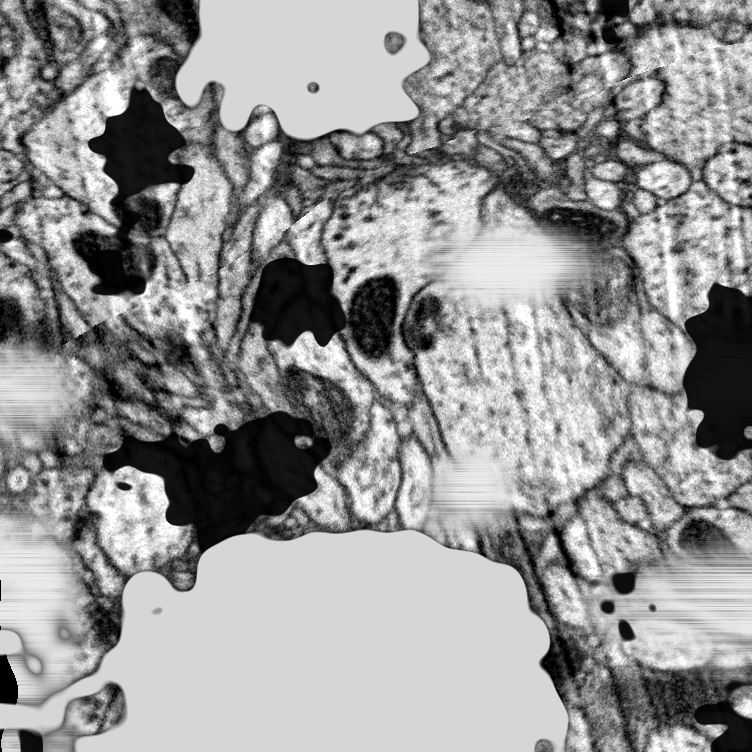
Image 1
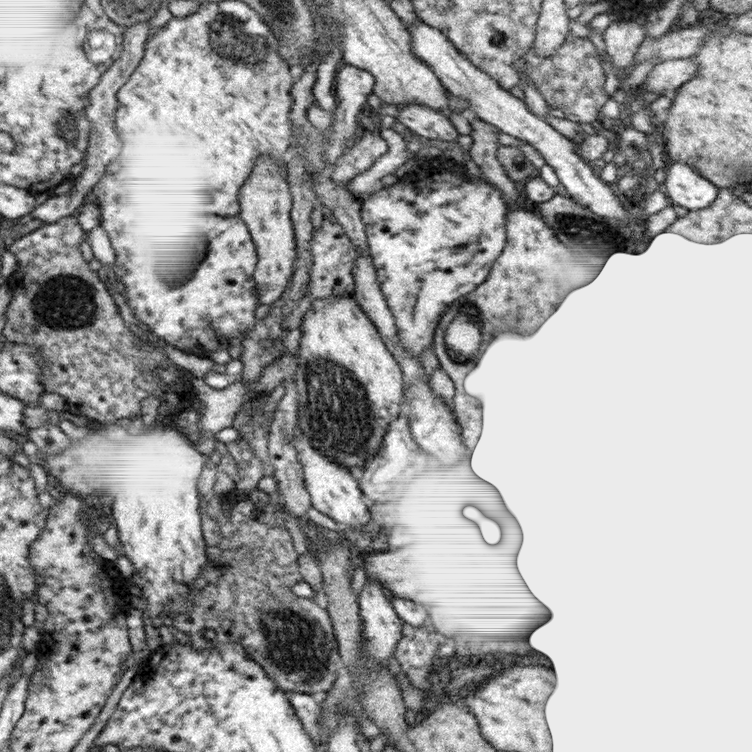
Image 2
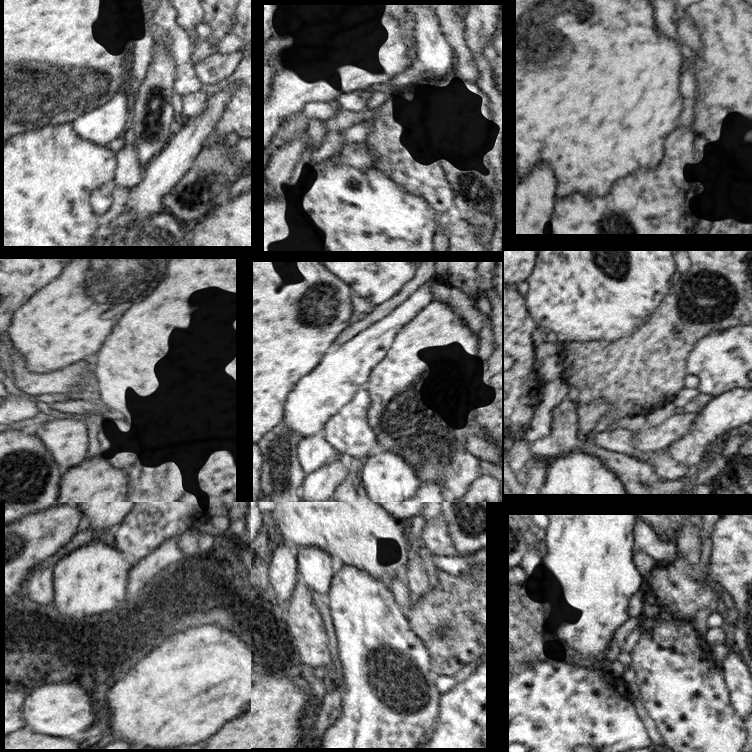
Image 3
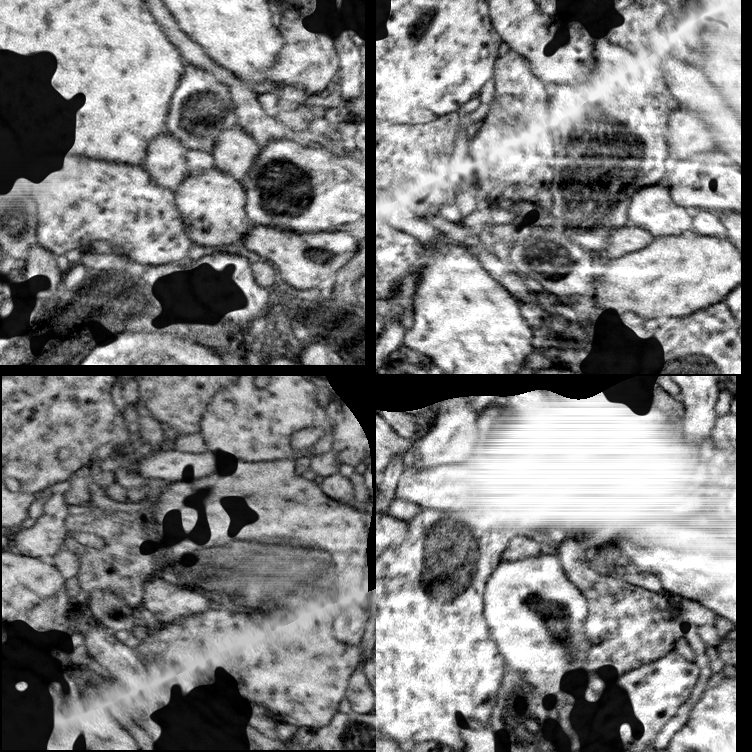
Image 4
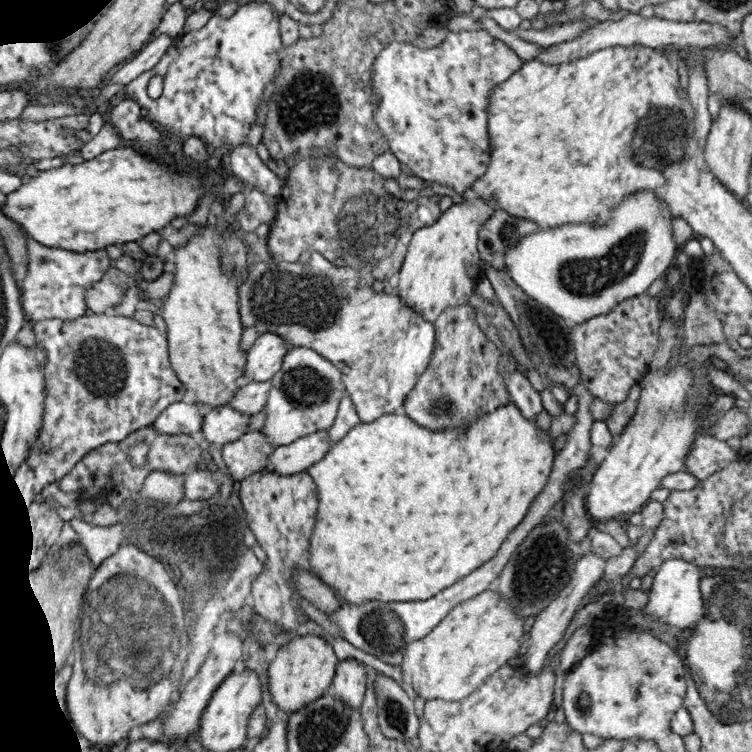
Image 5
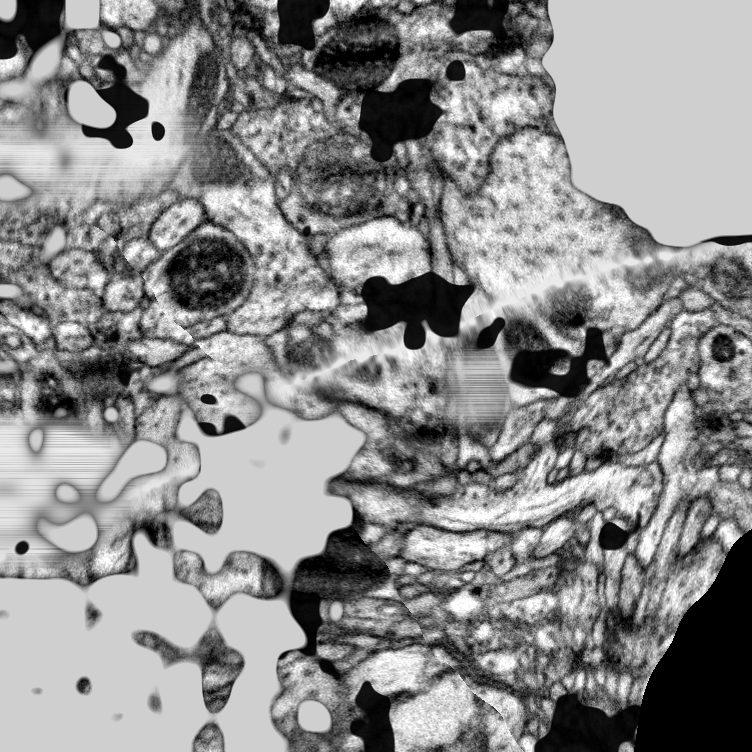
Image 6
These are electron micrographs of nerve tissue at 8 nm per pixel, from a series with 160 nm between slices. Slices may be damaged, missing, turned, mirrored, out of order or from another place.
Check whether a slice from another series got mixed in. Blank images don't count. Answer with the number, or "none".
none

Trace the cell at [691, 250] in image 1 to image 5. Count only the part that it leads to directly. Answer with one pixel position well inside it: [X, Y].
[627, 687]

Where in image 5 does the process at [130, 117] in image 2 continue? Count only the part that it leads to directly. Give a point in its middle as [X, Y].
[569, 139]

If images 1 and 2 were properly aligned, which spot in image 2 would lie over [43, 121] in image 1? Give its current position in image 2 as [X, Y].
[104, 72]

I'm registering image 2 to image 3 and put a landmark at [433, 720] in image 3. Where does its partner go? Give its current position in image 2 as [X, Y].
[306, 736]

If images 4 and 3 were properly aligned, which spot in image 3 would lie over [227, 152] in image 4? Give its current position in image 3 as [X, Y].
[65, 454]

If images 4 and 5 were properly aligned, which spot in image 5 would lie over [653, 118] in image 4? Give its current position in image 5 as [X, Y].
[363, 350]

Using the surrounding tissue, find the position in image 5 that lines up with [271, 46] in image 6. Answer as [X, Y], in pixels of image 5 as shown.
[232, 161]

